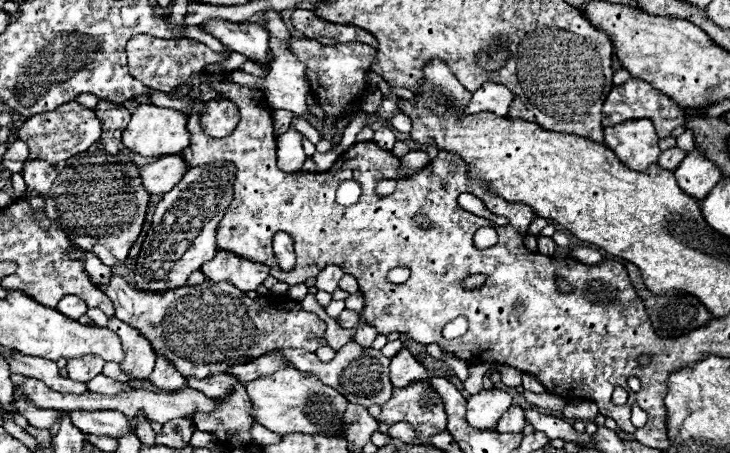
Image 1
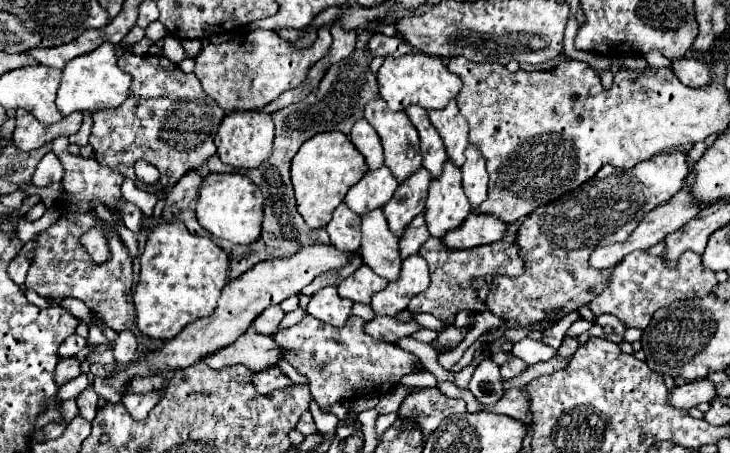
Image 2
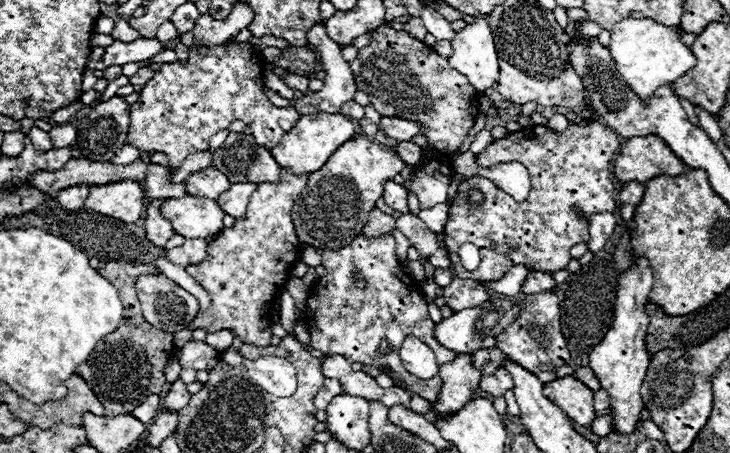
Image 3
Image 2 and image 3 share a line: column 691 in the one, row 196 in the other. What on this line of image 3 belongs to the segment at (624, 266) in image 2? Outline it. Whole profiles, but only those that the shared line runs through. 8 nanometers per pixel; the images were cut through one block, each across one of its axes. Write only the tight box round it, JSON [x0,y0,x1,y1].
[186,172,306,346]

